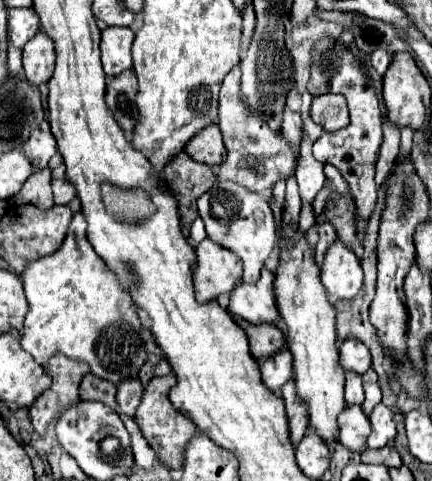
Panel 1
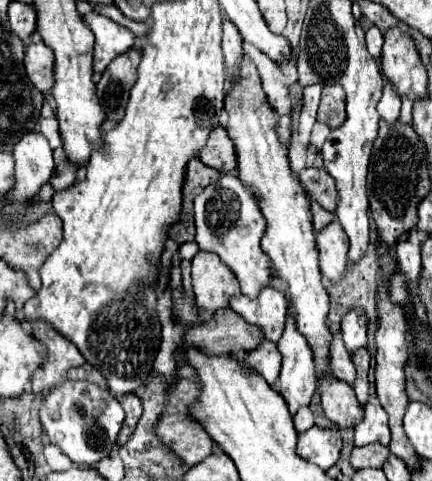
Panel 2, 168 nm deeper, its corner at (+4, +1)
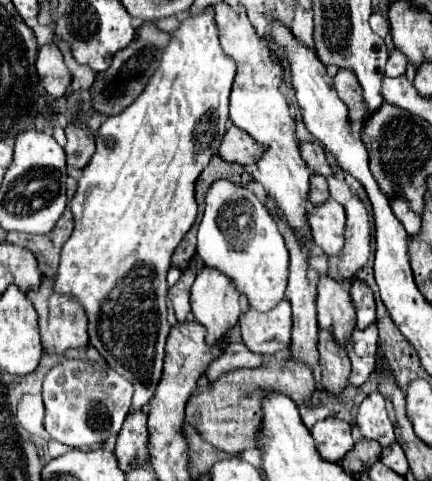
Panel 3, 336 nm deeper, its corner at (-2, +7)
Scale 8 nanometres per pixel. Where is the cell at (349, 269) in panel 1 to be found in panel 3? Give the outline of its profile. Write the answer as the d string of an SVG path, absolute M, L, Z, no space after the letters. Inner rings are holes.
M328 199L326 203L314 207L308 213L308 223L312 227L314 243L328 257L340 255L342 245L346 241L346 237L344 237L344 225L346 225L344 207L340 203L336 203L334 199Z

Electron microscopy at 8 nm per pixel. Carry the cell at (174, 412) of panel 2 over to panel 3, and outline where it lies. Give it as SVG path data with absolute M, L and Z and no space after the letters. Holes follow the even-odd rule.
M274 357L268 359L262 367L256 369L236 369L230 373L220 375L216 381L210 381L200 393L194 393L188 403L186 403L186 421L198 431L198 435L210 443L212 447L230 453L230 455L238 455L244 449L256 447L256 433L258 433L258 421L262 417L262 409L260 409L260 399L264 397L266 391L280 391L286 393L290 399L294 399L296 403L310 403L312 399L312 391L314 391L314 377L310 373L310 369L306 365L298 365L296 361L288 359L288 361L276 361Z

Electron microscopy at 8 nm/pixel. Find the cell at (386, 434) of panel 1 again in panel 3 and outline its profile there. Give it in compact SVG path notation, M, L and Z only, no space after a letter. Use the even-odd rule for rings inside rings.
M370 393L356 415L356 425L366 439L378 441L382 447L394 443L394 425L386 411L386 399L380 393Z

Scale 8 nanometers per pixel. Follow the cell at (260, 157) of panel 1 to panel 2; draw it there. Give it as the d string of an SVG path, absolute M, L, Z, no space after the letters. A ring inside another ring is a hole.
M224 15L224 21L222 21L222 27L224 27L222 51L224 51L224 57L226 57L226 75L230 79L236 71L240 59L242 59L242 37L236 31L236 25L226 15Z

